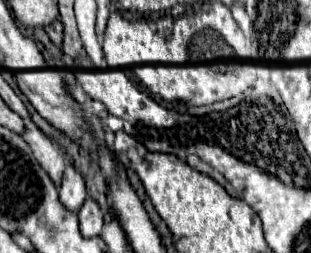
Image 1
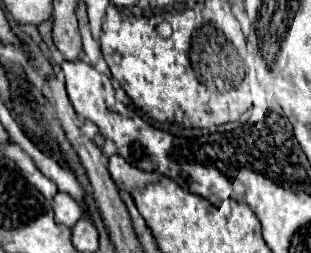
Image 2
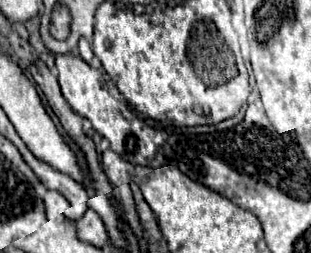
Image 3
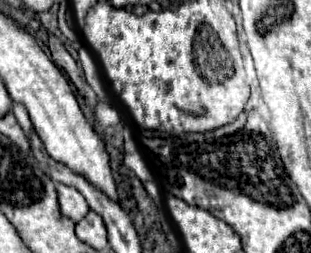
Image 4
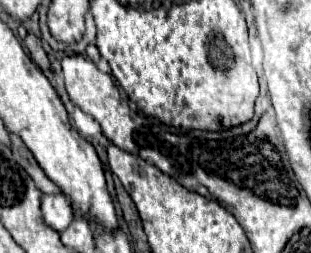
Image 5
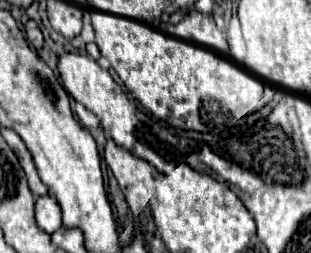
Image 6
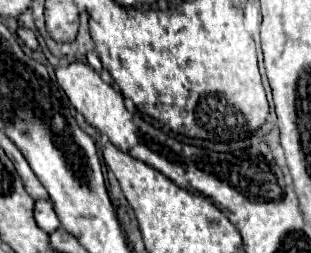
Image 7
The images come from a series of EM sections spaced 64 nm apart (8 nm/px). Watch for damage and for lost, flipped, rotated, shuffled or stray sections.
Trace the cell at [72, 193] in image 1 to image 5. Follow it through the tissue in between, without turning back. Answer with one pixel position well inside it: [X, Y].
[56, 212]

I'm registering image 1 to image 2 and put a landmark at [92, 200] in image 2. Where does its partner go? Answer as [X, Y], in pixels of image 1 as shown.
[95, 178]

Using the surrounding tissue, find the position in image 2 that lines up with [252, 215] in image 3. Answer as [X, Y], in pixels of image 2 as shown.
[246, 210]

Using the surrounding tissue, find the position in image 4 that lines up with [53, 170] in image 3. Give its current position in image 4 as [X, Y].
[71, 162]

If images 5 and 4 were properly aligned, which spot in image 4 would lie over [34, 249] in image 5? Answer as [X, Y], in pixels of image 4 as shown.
[47, 242]

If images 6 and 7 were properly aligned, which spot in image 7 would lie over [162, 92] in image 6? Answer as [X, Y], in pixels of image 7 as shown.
[163, 96]

